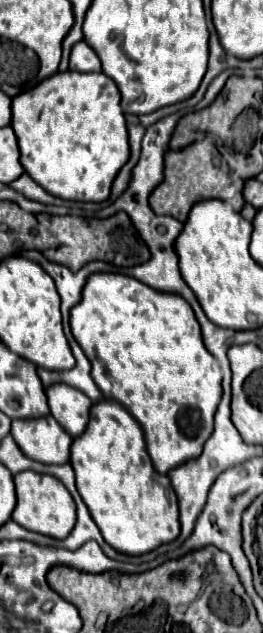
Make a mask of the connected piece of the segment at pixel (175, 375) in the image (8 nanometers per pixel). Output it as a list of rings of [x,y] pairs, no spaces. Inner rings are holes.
[[[94,273],[88,277],[88,285],[84,287],[82,293],[82,301],[80,305],[76,305],[70,313],[70,327],[72,327],[72,335],[78,341],[78,345],[82,347],[84,355],[88,357],[90,365],[92,365],[92,379],[96,381],[96,385],[100,387],[100,391],[104,393],[106,399],[118,401],[120,405],[124,405],[128,409],[128,413],[132,413],[132,417],[142,425],[144,429],[144,439],[146,439],[146,447],[148,453],[152,457],[154,469],[160,475],[168,475],[168,471],[172,471],[178,465],[184,465],[192,459],[198,459],[202,453],[202,447],[206,443],[206,439],[212,435],[214,431],[214,415],[216,415],[216,407],[220,403],[222,397],[222,371],[220,365],[216,363],[216,359],[208,353],[208,349],[202,343],[202,335],[200,335],[200,325],[194,317],[192,307],[180,297],[180,295],[172,295],[172,293],[156,293],[154,289],[148,289],[148,285],[140,283],[134,277],[126,277],[126,275],[118,275],[118,273]]]

